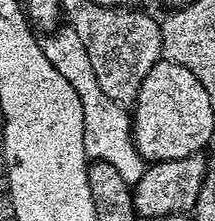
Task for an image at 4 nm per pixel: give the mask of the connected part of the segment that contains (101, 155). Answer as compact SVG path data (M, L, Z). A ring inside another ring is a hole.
M50 52L48 62L72 82L72 86L80 94L80 102L84 106L84 150L91 161L108 162L108 166L116 166L120 174L124 174L124 182L131 186L140 182L141 176L147 168L147 161L138 153L134 145L132 116L127 109L122 108L112 98L100 90L96 82L96 74L92 74L92 62L86 60L66 60L66 56L58 56L58 52Z

